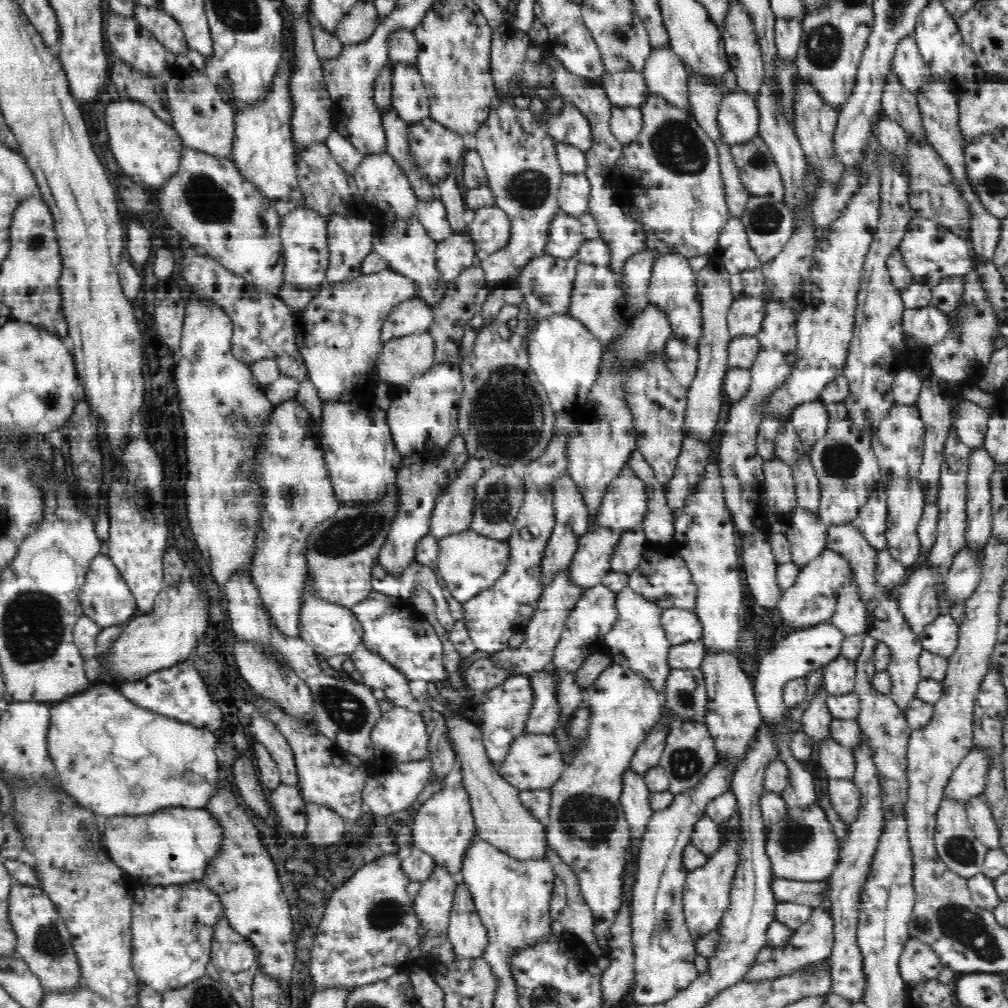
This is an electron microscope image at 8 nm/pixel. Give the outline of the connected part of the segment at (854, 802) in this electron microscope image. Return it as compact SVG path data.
M827 778L826 793L830 796L832 807L838 809L840 818L850 825L858 817L861 807L861 792L853 780L846 778Z

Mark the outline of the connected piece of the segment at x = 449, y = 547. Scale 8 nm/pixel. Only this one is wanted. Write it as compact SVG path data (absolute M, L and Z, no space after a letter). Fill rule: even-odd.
M470 529L439 539L439 545L436 567L441 574L444 587L461 603L466 603L467 600L494 586L504 574L510 556L508 541L491 539Z

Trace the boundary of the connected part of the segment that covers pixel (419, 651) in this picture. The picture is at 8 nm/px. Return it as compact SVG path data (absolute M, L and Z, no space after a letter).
M373 590L368 594L368 598L364 598L350 609L361 624L363 645L370 652L393 664L410 681L424 680L429 683L454 680L444 668L443 644L438 633L423 614L414 609L409 599Z

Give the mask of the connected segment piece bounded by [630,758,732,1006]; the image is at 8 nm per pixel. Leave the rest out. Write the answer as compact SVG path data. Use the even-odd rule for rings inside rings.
M718 758L718 763L715 764L713 770L706 774L696 788L684 791L680 795L674 795L672 804L652 813L651 822L642 838L642 846L638 854L637 878L631 890L631 925L633 928L631 939L635 952L635 978L630 994L638 1005L652 1006L666 1003L680 991L686 990L700 974L694 965L696 947L687 930L683 913L683 886L687 882L689 873L683 863L683 850L691 843L696 822L705 816L706 805L730 790L731 774L730 767Z

